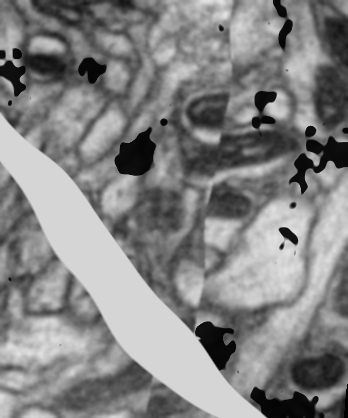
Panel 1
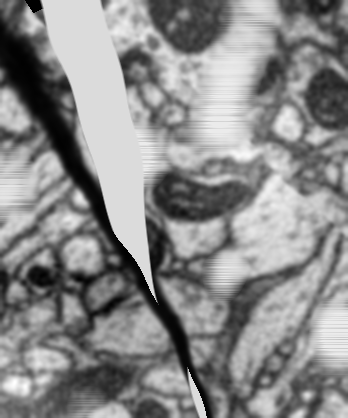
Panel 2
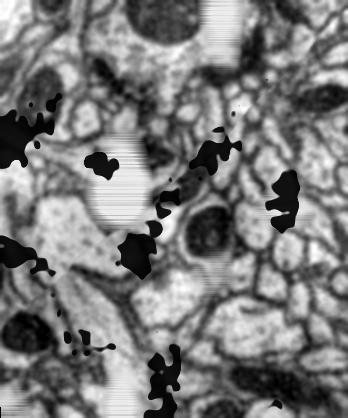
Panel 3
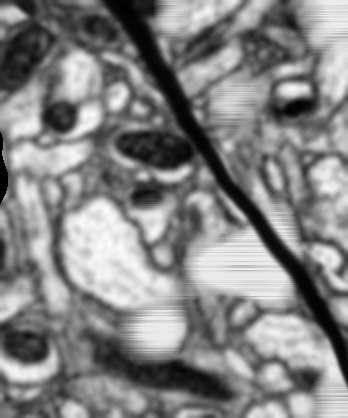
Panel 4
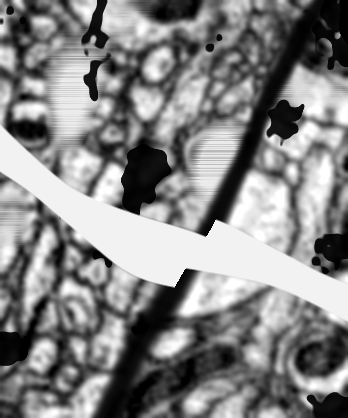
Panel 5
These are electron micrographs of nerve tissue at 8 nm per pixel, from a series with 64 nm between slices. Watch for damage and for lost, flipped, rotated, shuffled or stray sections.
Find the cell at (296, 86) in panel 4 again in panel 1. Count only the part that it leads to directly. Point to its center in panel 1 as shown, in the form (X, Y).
(46, 60)

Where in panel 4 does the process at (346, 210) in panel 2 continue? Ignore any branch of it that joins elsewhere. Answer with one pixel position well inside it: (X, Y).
(105, 257)

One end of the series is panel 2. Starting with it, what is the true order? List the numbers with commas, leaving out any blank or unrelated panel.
2, 3, 1, 5, 4

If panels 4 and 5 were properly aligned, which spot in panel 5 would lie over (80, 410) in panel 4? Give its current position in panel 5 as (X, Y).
(267, 417)

